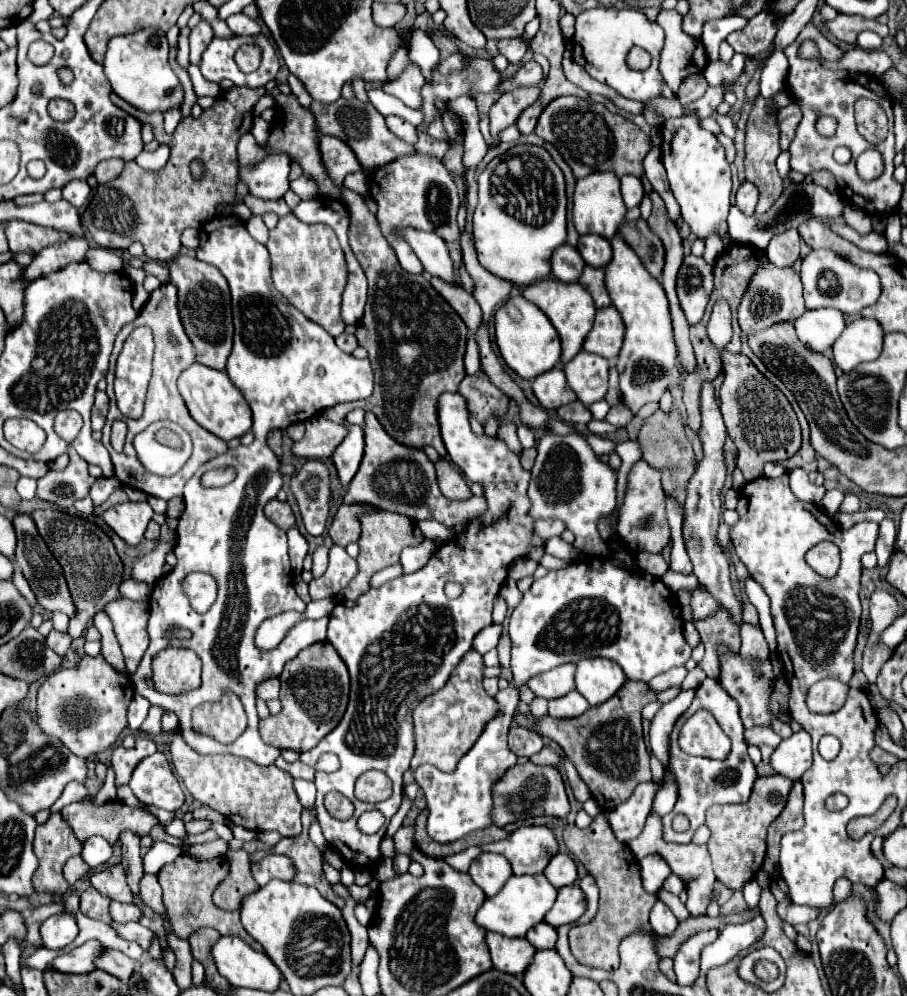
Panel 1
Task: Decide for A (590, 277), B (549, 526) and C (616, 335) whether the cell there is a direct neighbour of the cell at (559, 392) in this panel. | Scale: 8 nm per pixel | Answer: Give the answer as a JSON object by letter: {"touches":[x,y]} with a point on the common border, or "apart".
{"A":"apart","B":"apart","C":"apart"}

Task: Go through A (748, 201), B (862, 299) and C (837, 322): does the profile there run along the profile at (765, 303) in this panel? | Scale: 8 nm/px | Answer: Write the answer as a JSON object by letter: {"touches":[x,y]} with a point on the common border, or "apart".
{"A":"apart","B":{"touches":[802,291]},"C":{"touches":[800,316]}}

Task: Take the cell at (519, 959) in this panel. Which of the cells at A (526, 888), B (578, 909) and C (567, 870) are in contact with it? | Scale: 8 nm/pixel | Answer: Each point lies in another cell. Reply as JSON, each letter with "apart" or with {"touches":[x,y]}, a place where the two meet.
{"A":{"touches":[506,935]},"B":"apart","C":"apart"}

